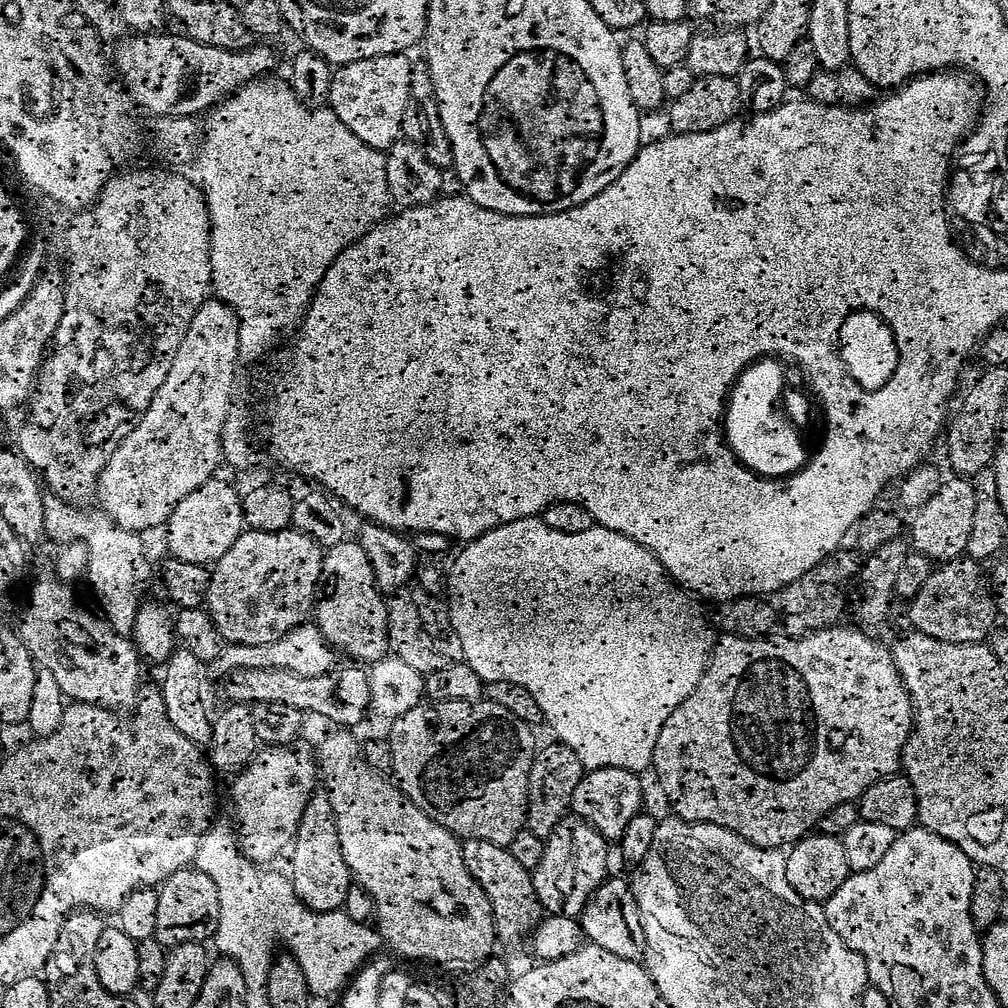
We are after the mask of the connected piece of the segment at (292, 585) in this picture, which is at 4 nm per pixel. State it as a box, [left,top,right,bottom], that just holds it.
[203,526,323,646]

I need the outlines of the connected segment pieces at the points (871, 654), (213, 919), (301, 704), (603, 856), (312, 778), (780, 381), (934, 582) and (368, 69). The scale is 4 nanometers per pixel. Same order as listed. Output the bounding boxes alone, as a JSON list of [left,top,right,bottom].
[[651,626,912,849],[154,866,218,948],[228,667,371,724],[532,814,609,917],[232,746,318,863],[722,357,805,479],[907,558,993,644],[327,52,413,150]]

